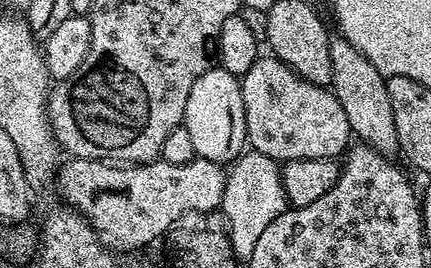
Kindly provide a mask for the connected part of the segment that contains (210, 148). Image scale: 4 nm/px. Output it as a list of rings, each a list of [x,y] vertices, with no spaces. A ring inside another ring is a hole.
[[[212,65],[192,85],[188,105],[184,105],[184,126],[192,137],[195,156],[213,163],[229,165],[243,154],[247,146],[244,121],[244,97],[239,76],[228,73],[221,65]]]

